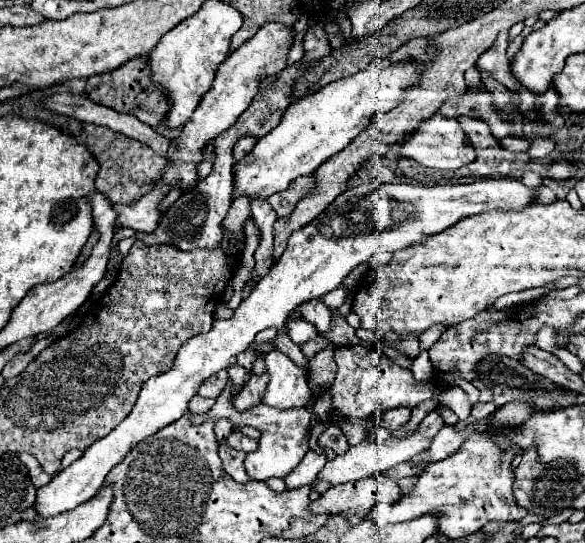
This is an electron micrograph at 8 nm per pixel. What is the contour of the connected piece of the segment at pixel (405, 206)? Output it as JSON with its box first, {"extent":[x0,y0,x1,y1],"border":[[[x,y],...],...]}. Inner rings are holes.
{"extent":[35,179,535,517],"border":[[[475,179],[471,183],[445,183],[445,185],[431,185],[431,187],[427,187],[427,185],[409,185],[409,183],[369,181],[369,183],[363,183],[355,189],[347,189],[319,217],[315,217],[315,221],[311,221],[303,229],[297,229],[295,233],[291,233],[285,253],[279,257],[277,263],[273,263],[271,271],[263,279],[259,279],[253,293],[247,299],[241,301],[241,305],[235,309],[231,319],[223,319],[223,321],[215,319],[213,329],[209,333],[197,335],[191,341],[187,341],[179,349],[175,365],[167,373],[151,377],[143,385],[133,411],[107,437],[95,441],[95,445],[85,449],[83,455],[75,463],[71,463],[65,471],[57,473],[51,479],[49,485],[37,489],[37,501],[35,501],[37,513],[41,517],[51,517],[51,515],[57,515],[57,513],[63,513],[63,511],[71,511],[77,505],[89,501],[105,485],[105,477],[109,475],[111,467],[117,465],[129,453],[129,449],[133,445],[137,445],[145,437],[153,435],[161,427],[165,427],[165,425],[177,421],[179,417],[183,417],[183,413],[187,413],[187,403],[197,393],[199,385],[207,377],[211,377],[213,373],[233,365],[235,357],[249,347],[249,343],[255,339],[255,335],[259,331],[263,331],[267,327],[277,327],[281,331],[283,325],[285,325],[285,319],[289,317],[289,313],[299,303],[305,303],[309,299],[319,299],[325,293],[337,289],[341,285],[341,281],[349,275],[349,271],[355,269],[357,265],[365,263],[371,255],[375,255],[375,253],[393,253],[393,251],[399,251],[399,249],[409,247],[413,243],[421,243],[427,235],[439,233],[439,231],[451,227],[453,223],[457,223],[459,219],[463,219],[467,215],[475,215],[475,213],[481,213],[481,211],[487,211],[487,209],[521,209],[527,203],[531,203],[533,197],[535,197],[535,191],[525,187],[517,179]]]}

